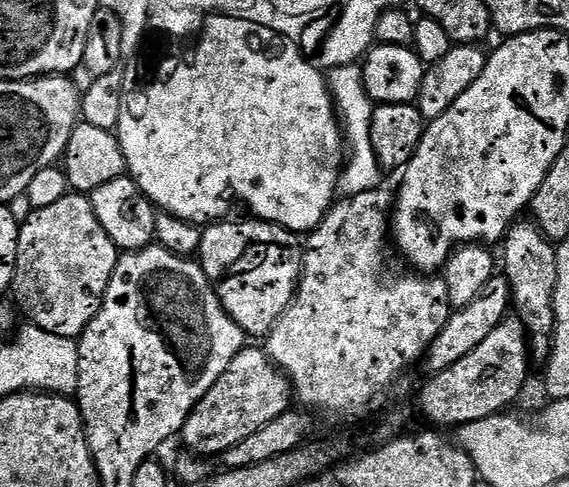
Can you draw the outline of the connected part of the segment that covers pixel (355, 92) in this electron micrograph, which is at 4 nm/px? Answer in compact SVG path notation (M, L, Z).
M359 65L343 66L331 71L328 89L332 92L332 101L336 108L346 139L346 161L340 175L340 190L345 195L375 190L381 185L382 171L374 156L374 144L370 144L370 124L374 103L364 87L364 72Z

